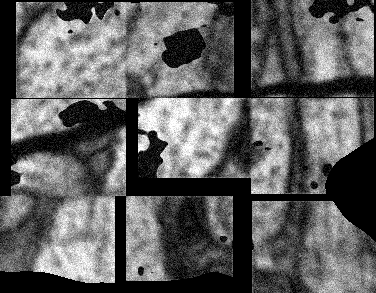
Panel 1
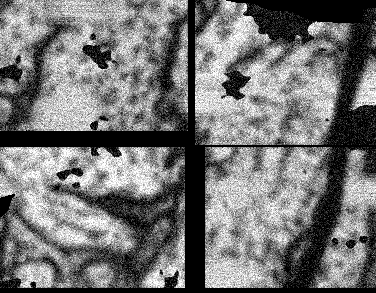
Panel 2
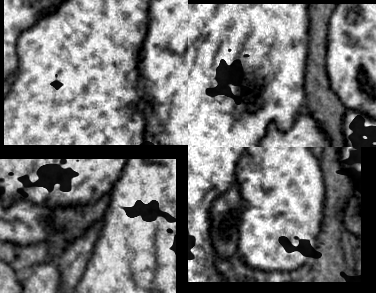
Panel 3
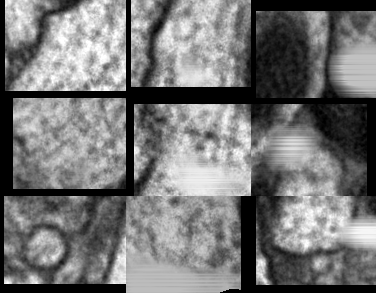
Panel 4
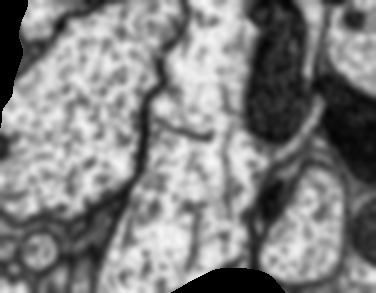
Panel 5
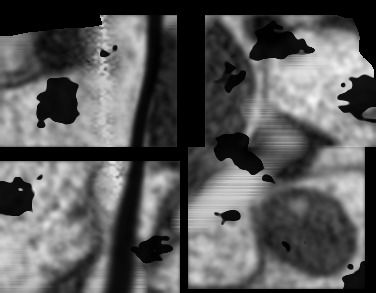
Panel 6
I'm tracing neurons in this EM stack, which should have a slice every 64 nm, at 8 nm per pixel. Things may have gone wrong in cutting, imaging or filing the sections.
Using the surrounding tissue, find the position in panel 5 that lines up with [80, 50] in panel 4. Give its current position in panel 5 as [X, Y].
[90, 56]

